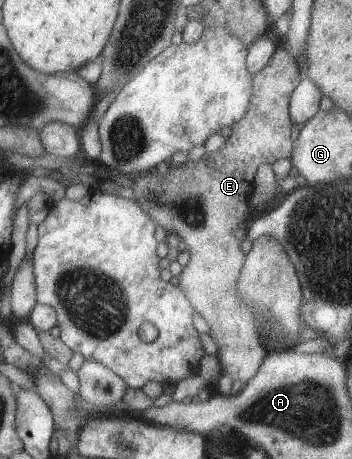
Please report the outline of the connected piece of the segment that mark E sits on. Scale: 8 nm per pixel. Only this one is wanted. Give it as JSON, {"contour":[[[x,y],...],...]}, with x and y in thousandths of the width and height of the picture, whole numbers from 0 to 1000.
{"contour":[[[787,89],[787,102],[764,135],[716,166],[716,198],[705,233],[688,257],[653,275],[656,292],[636,301],[628,322],[611,331],[580,331],[580,338],[557,351],[528,346],[506,362],[483,357],[472,381],[452,377],[440,364],[429,364],[375,392],[378,436],[401,447],[412,466],[446,492],[463,497],[474,510],[509,514],[509,523],[526,532],[537,564],[517,580],[506,623],[523,630],[534,654],[545,656],[548,671],[557,671],[560,684],[597,715],[597,734],[616,752],[614,773],[628,791],[631,810],[651,815],[662,828],[688,828],[693,837],[730,810],[761,765],[739,743],[739,728],[710,667],[670,634],[670,614],[693,573],[693,556],[679,538],[682,525],[662,512],[662,505],[668,497],[693,492],[702,484],[710,451],[705,440],[722,414],[719,375],[741,357],[770,359],[784,349],[824,344],[830,316],[821,288],[827,288],[830,266],[818,246],[818,218],[858,168],[835,126],[810,105],[810,92]]]}

